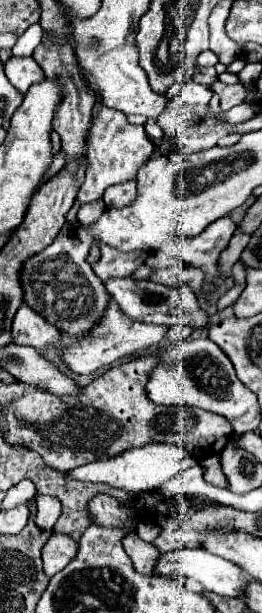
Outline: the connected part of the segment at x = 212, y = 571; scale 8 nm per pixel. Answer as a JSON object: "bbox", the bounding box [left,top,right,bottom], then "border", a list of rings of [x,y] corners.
{"bbox":[158,549,246,597],"border":[[[178,549],[170,553],[162,553],[162,557],[158,557],[158,575],[166,575],[172,579],[186,579],[186,577],[194,579],[202,585],[204,591],[212,591],[222,597],[240,597],[246,587],[244,573],[238,565],[218,555],[212,555],[206,549]]]}

